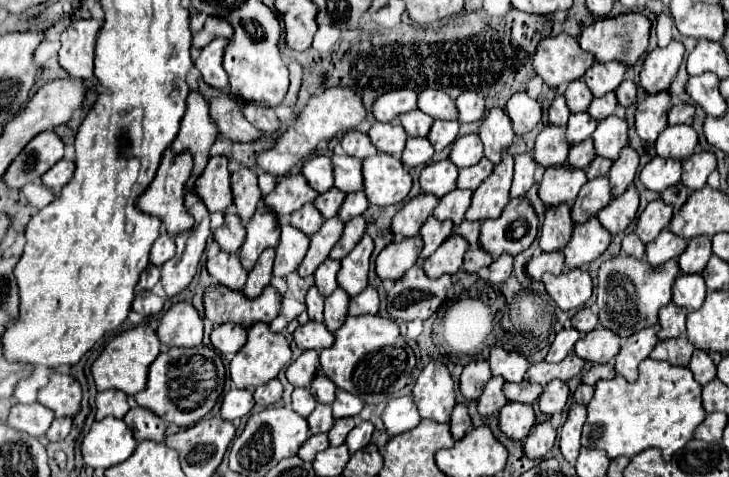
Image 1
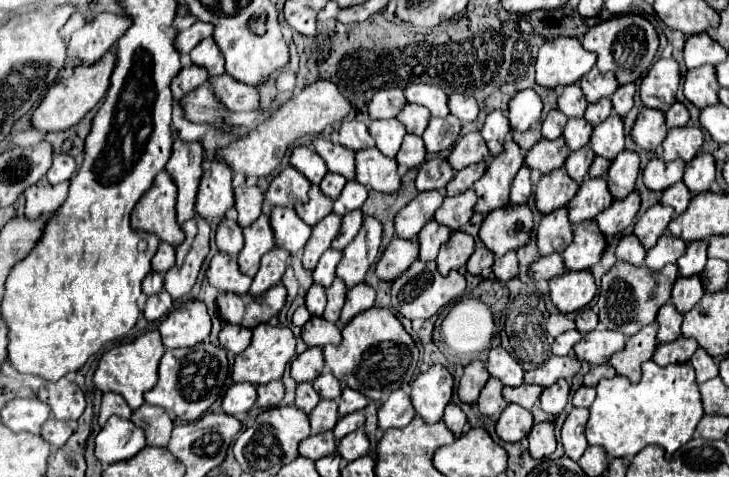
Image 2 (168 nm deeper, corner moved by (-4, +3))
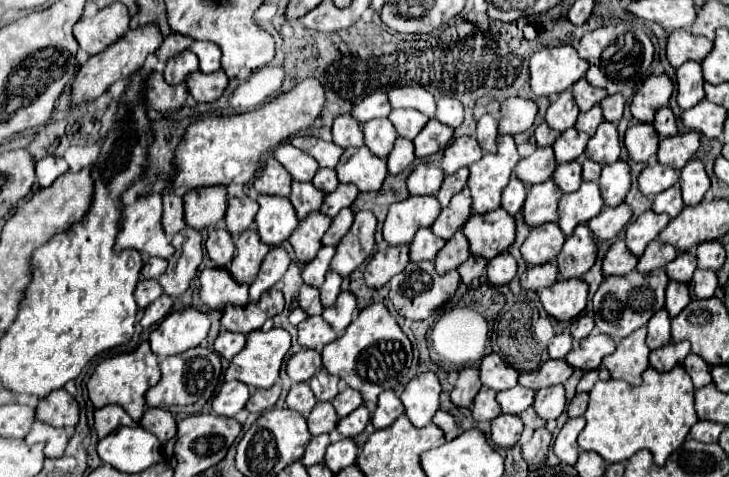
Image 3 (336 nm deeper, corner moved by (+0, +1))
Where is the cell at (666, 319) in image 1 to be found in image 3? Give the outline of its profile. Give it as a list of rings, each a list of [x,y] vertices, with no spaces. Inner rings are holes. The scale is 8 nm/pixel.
[[[659,310],[659,312],[653,314],[651,322],[647,324],[647,330],[649,330],[649,332],[647,332],[647,346],[649,346],[651,350],[661,348],[661,346],[665,346],[665,344],[671,342],[669,322],[671,322],[671,318],[669,318],[667,310]]]

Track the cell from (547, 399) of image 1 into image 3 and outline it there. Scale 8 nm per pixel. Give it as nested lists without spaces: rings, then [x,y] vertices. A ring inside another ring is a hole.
[[[559,384],[559,386],[549,386],[549,388],[539,390],[535,394],[533,408],[543,420],[551,420],[551,418],[559,418],[559,414],[565,408],[565,402],[567,402],[565,400],[565,390]]]

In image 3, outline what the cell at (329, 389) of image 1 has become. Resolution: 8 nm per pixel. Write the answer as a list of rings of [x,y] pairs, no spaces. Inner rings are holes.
[[[321,368],[311,380],[311,390],[317,400],[333,400],[339,392],[339,378],[331,376],[325,368]]]

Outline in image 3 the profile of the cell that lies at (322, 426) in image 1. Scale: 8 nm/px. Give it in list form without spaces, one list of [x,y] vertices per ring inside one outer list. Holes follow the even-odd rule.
[[[317,402],[315,408],[311,410],[311,414],[307,416],[309,432],[311,432],[313,436],[331,432],[331,430],[337,426],[337,422],[339,422],[339,418],[337,418],[331,402]]]

